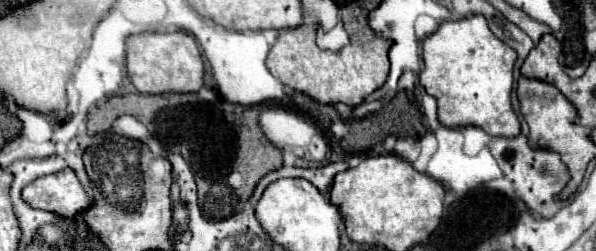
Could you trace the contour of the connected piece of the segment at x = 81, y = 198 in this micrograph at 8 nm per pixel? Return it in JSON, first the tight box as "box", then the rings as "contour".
{"box":[22,169,92,217],"contour":[[[72,169],[36,179],[34,183],[24,187],[22,199],[34,209],[52,211],[62,217],[74,217],[92,203]]]}

